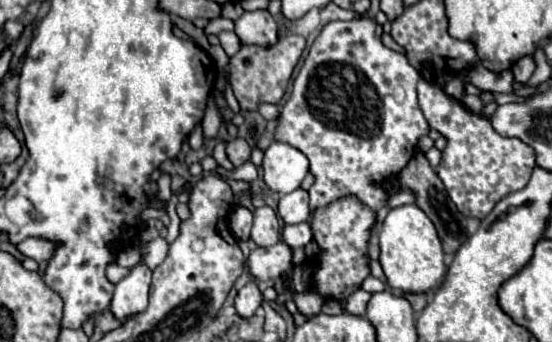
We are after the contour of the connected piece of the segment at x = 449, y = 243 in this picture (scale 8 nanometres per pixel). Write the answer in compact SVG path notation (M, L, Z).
M418 152L406 166L406 170L402 170L402 174L398 174L398 182L400 186L406 186L406 188L412 188L416 192L416 202L418 206L422 206L422 210L428 214L428 218L434 222L436 230L438 230L438 236L442 240L442 246L444 246L444 252L446 254L454 254L468 238L468 230L466 230L466 218L456 210L454 202L450 200L442 180L438 178L438 174L434 172L434 168L428 164L426 156L422 152Z

